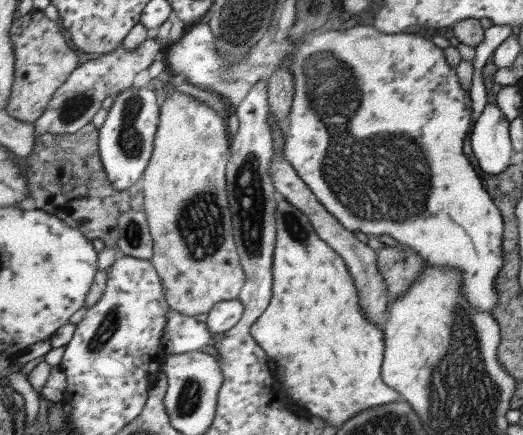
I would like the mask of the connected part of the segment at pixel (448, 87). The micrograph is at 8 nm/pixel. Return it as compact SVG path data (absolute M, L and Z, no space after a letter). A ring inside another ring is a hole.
M203 21L194 25L194 27L185 28L185 31L178 39L168 45L166 51L163 52L165 63L170 67L173 75L182 72L186 75L186 81L194 86L204 89L216 89L222 84L238 83L245 81L251 86L258 85L258 81L269 79L286 61L286 57L292 57L290 62L290 71L294 75L294 87L296 87L296 95L292 104L292 109L285 125L287 141L284 144L283 152L288 161L294 166L294 170L299 177L308 185L308 188L317 196L317 199L330 211L334 217L342 222L342 225L349 231L358 230L364 234L373 237L387 234L400 244L418 250L418 253L427 262L434 267L458 267L462 274L462 289L468 297L468 302L473 309L480 312L487 312L493 315L497 309L499 302L498 290L496 290L496 281L498 275L504 267L504 245L505 245L505 220L501 210L493 203L488 191L482 184L483 175L477 169L474 159L466 156L464 153L464 141L466 135L473 133L475 127L474 105L472 103L472 95L466 89L461 89L460 77L457 68L452 67L445 56L445 49L441 49L438 45L434 45L430 39L422 37L418 34L397 33L396 35L386 35L382 33L376 26L370 24L370 27L354 27L354 29L342 29L334 31L323 31L321 34L313 37L306 37L298 48L292 46L292 42L288 38L281 40L267 41L262 38L248 54L246 58L240 58L238 62L232 62L226 53L218 47L216 34L212 31L207 21Z

